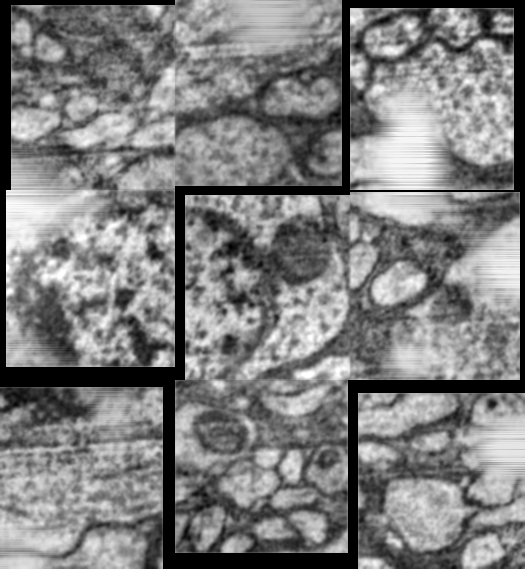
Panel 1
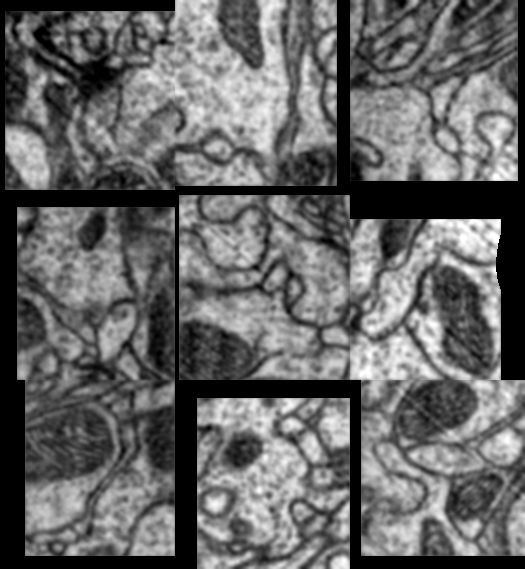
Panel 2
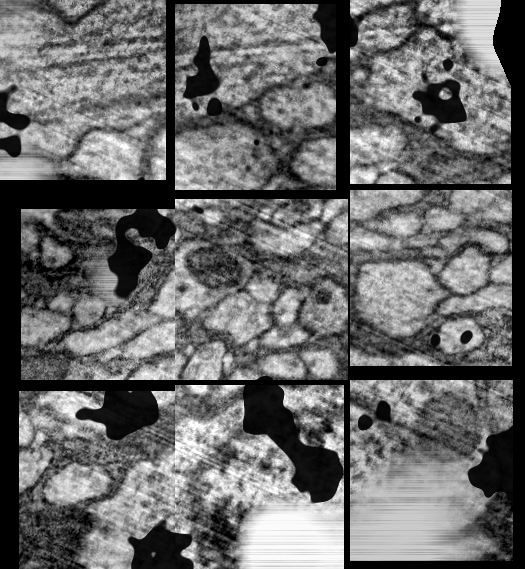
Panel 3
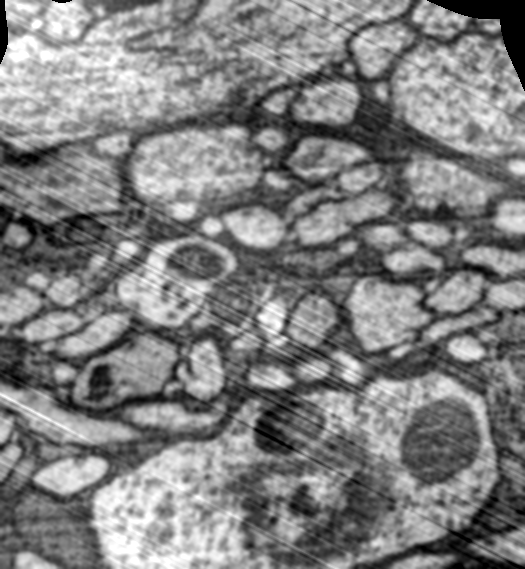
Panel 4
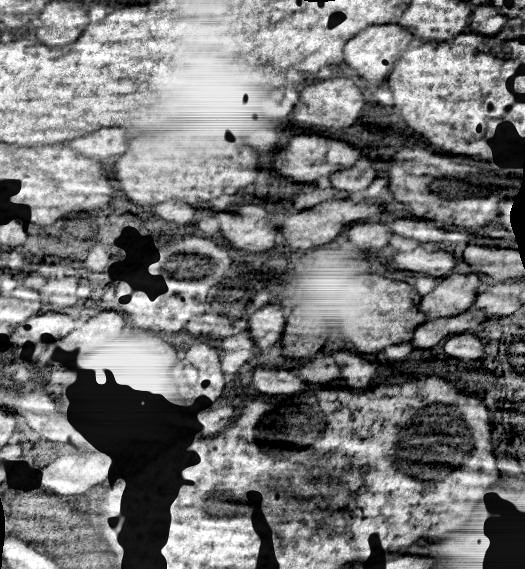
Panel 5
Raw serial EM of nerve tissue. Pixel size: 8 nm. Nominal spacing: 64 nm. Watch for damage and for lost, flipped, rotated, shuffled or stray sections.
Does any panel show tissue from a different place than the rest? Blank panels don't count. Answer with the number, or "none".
2

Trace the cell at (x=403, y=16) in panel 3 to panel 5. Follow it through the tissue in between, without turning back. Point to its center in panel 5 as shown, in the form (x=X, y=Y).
(x=372, y=53)

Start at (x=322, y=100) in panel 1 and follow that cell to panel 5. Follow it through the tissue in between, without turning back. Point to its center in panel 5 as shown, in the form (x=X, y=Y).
(x=334, y=103)

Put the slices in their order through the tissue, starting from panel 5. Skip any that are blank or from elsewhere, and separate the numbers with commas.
5, 4, 3, 1

